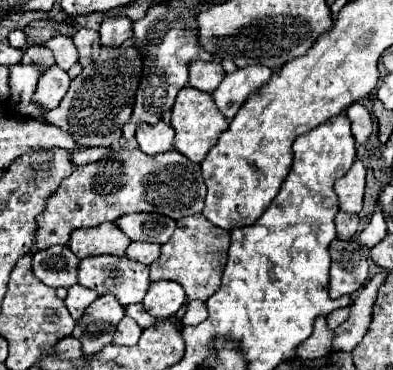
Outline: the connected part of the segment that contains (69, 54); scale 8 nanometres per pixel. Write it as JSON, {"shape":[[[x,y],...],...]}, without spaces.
{"shape":[[[53,36],[45,46],[55,54],[55,60],[63,70],[69,70],[77,62],[77,48],[73,46],[71,36]]]}

